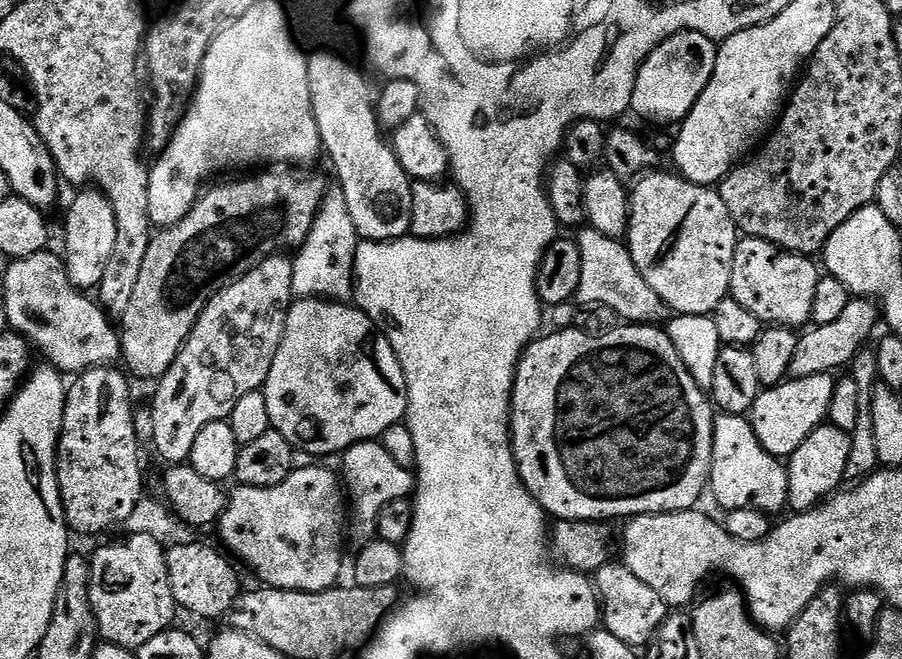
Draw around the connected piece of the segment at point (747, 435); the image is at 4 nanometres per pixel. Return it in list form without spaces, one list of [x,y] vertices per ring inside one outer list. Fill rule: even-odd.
[[[720,414],[715,417],[710,478],[714,488],[716,484],[716,500],[724,510],[753,508],[759,512],[777,514],[789,507],[787,467],[767,452],[752,429],[751,419],[744,416]]]

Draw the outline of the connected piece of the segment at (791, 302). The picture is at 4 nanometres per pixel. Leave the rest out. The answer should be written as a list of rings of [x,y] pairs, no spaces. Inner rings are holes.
[[[744,236],[736,245],[734,266],[732,267],[731,299],[736,300],[738,306],[750,310],[750,314],[754,314],[754,318],[758,318],[761,325],[799,329],[799,324],[807,325],[812,319],[814,296],[818,290],[818,282],[822,278],[821,269],[818,264],[818,269],[816,269],[816,264],[812,260],[815,259],[798,252],[785,252],[762,238]]]

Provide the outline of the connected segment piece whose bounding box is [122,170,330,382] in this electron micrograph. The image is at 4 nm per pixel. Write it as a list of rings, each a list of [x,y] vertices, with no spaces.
[[[304,170],[261,172],[264,173],[253,180],[220,184],[212,189],[209,187],[196,201],[185,220],[165,227],[161,231],[164,233],[161,236],[159,233],[151,241],[129,313],[122,319],[122,360],[123,363],[128,363],[127,371],[133,377],[136,375],[144,380],[159,381],[160,377],[171,370],[173,362],[184,348],[184,343],[196,329],[204,307],[222,289],[257,268],[267,256],[273,255],[279,249],[276,248],[279,244],[284,248],[292,248],[291,250],[303,247],[316,220],[316,213],[330,187],[322,177]]]

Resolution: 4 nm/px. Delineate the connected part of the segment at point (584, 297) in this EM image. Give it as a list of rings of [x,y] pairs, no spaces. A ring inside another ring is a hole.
[[[591,226],[583,227],[576,236],[582,254],[582,282],[576,295],[582,305],[596,304],[604,306],[618,314],[628,324],[656,324],[665,321],[668,316],[667,304],[661,299],[650,284],[642,278],[641,272],[634,265],[628,247],[619,239],[606,236]]]

